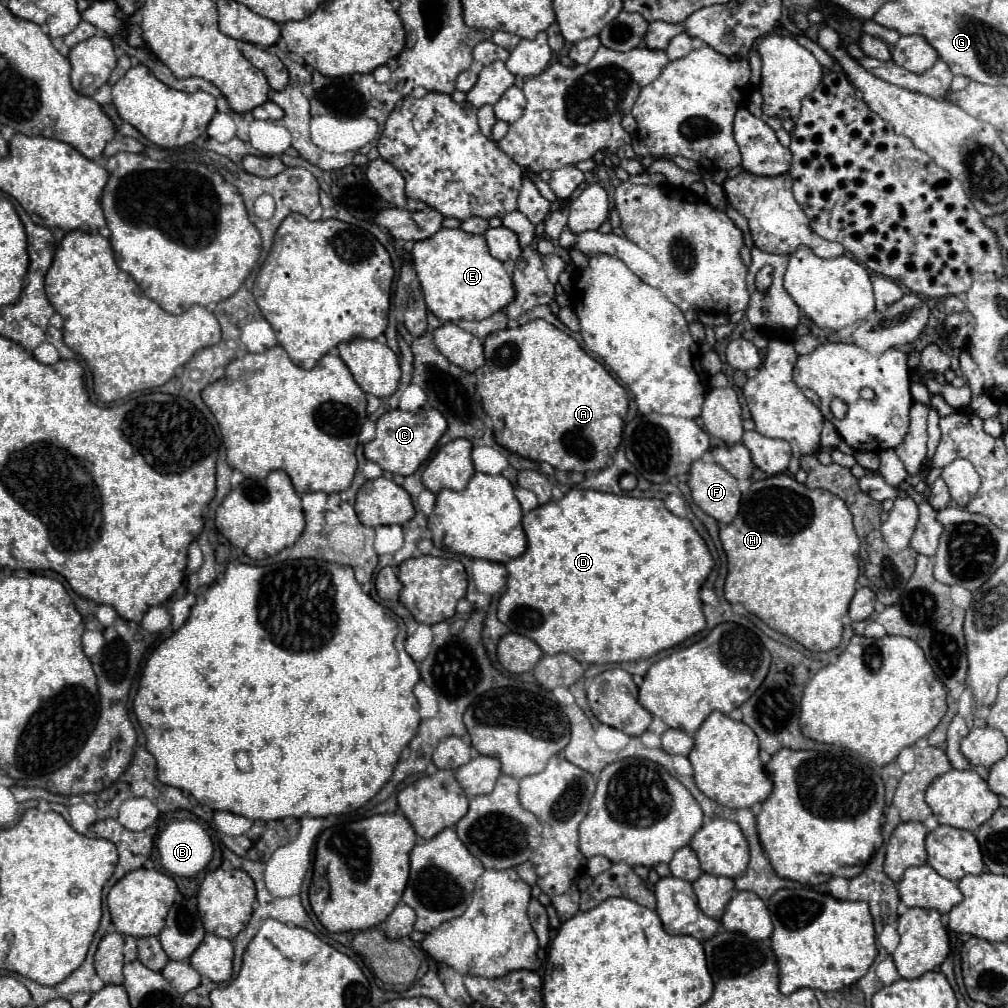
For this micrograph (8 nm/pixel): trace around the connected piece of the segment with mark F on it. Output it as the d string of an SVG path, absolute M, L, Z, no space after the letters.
M697 459L691 465L689 481L693 503L719 523L731 523L739 511L741 491L737 479L721 465Z

